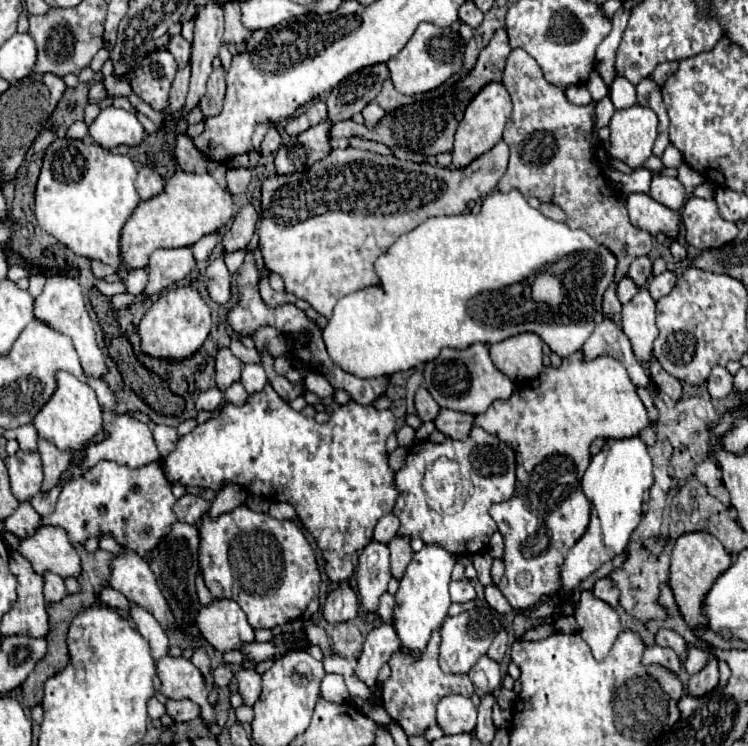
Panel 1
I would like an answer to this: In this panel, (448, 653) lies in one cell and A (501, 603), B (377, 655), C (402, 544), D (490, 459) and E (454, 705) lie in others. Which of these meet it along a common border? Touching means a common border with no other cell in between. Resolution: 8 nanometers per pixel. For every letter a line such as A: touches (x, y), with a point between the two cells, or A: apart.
A: touches (493, 609)
B: apart
C: apart
D: apart
E: apart

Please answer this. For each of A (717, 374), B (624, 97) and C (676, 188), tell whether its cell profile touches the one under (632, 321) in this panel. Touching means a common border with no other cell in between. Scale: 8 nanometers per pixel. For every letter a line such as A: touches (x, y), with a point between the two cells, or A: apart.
A: apart
B: apart
C: apart

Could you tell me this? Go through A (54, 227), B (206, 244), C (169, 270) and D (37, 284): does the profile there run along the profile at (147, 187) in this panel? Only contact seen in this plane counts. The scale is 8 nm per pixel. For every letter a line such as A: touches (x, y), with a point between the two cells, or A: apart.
A: touches (135, 186)
B: apart
C: apart
D: apart

